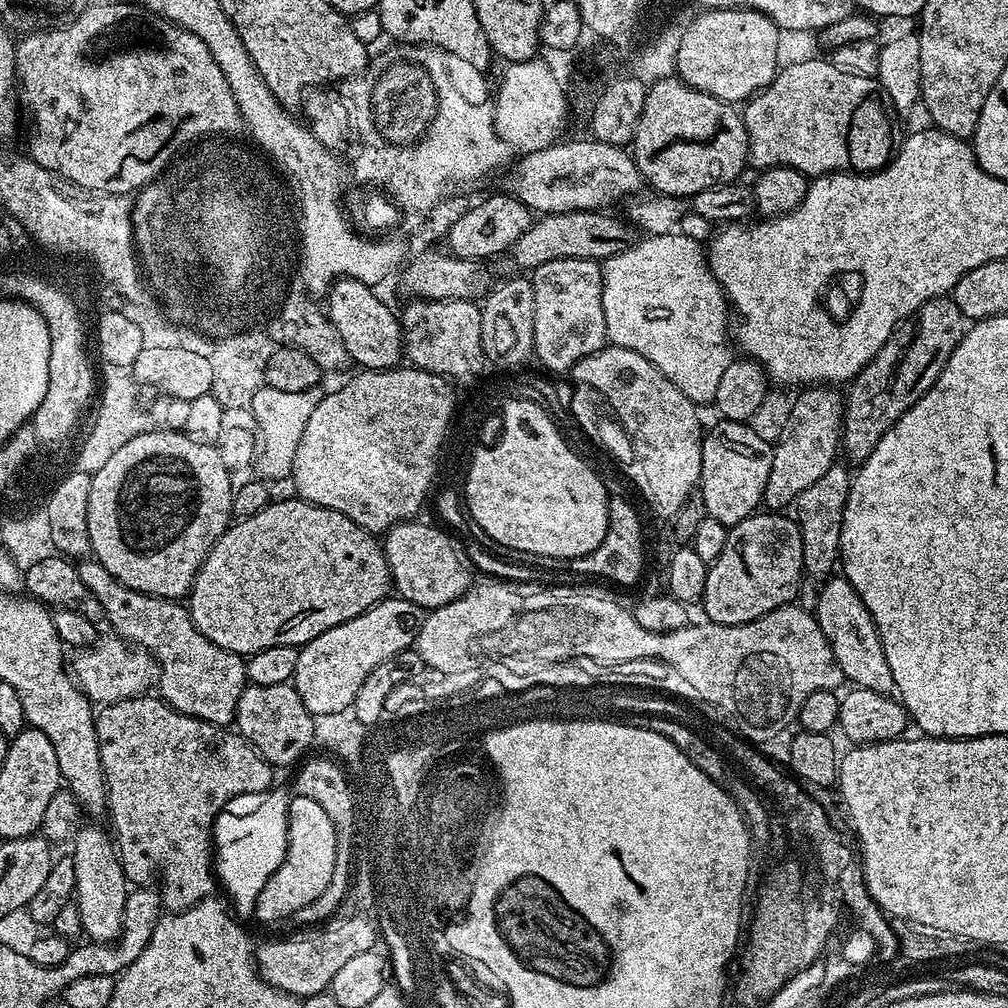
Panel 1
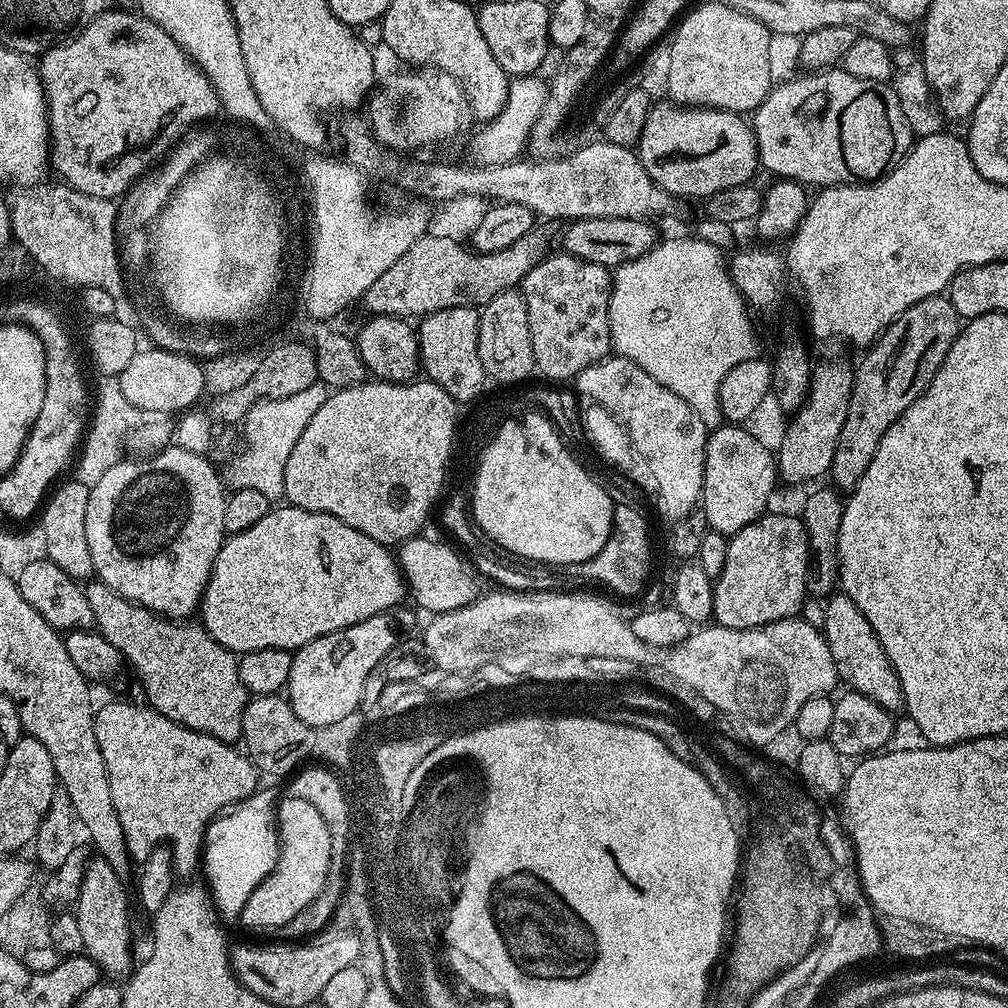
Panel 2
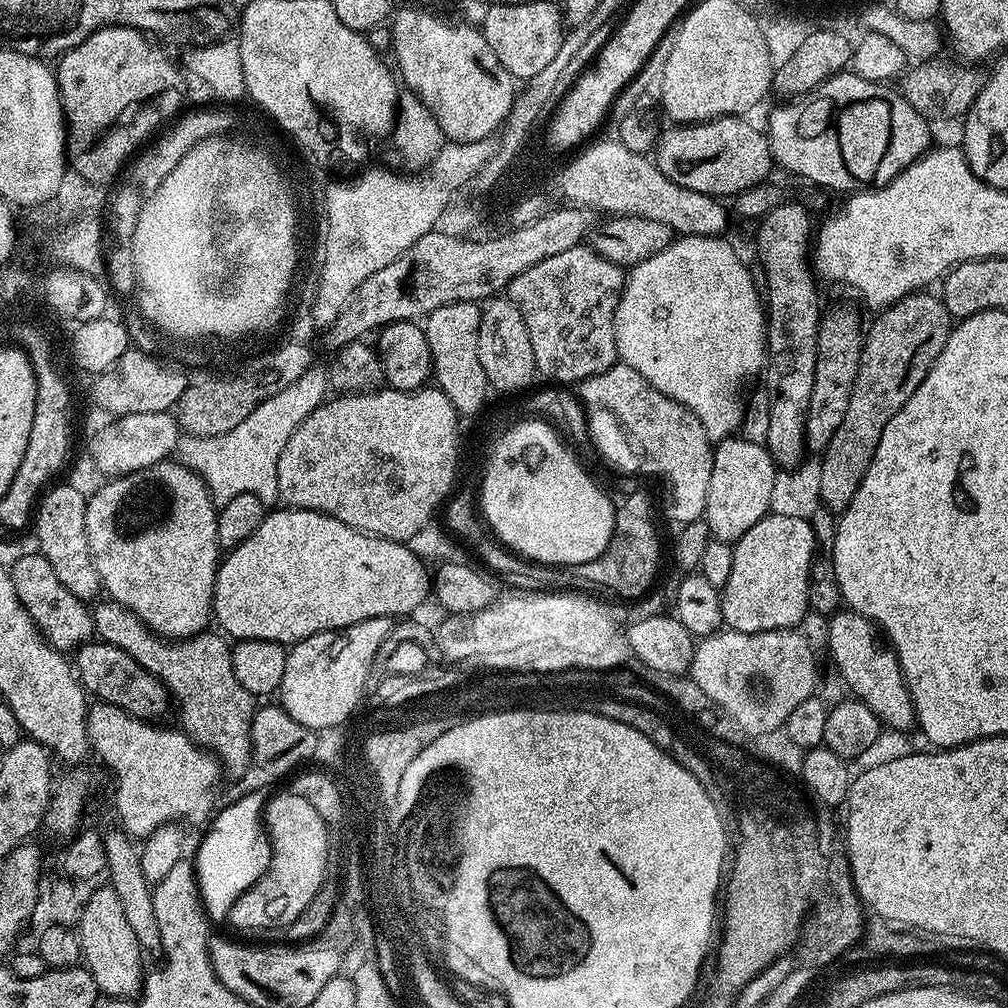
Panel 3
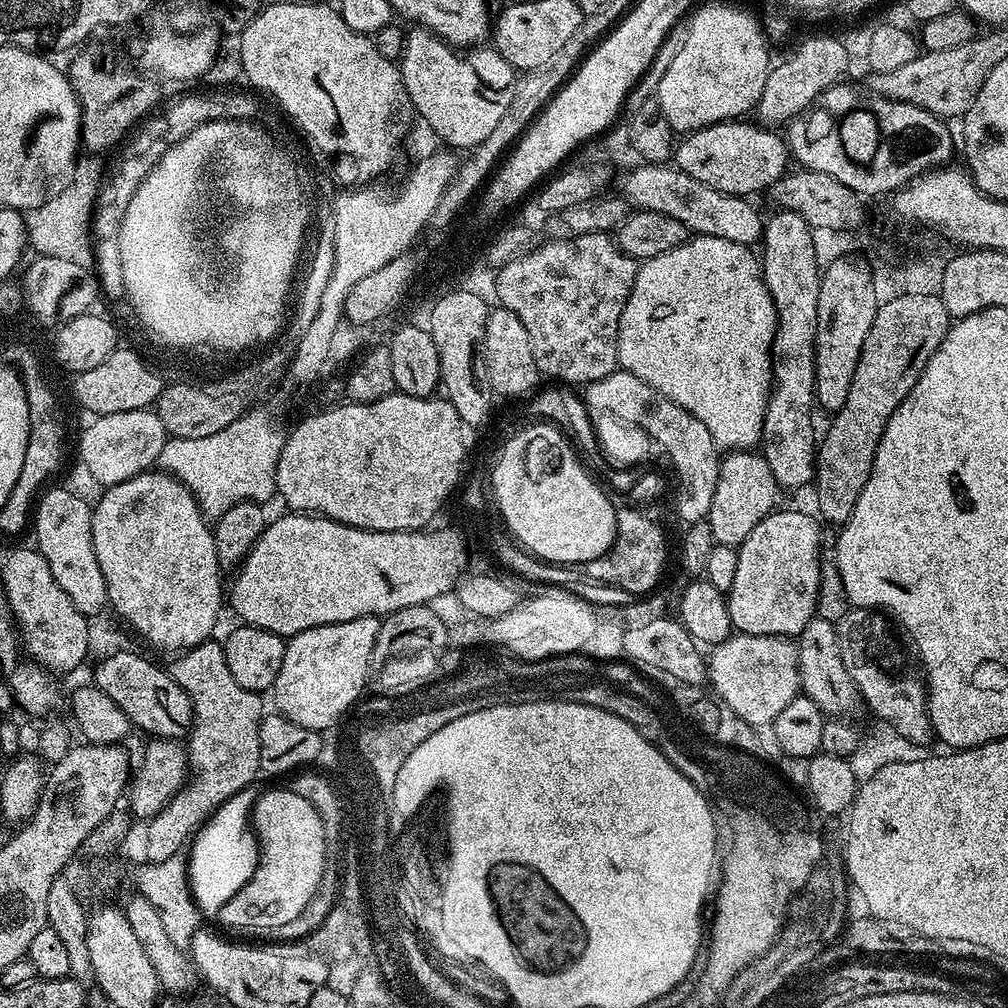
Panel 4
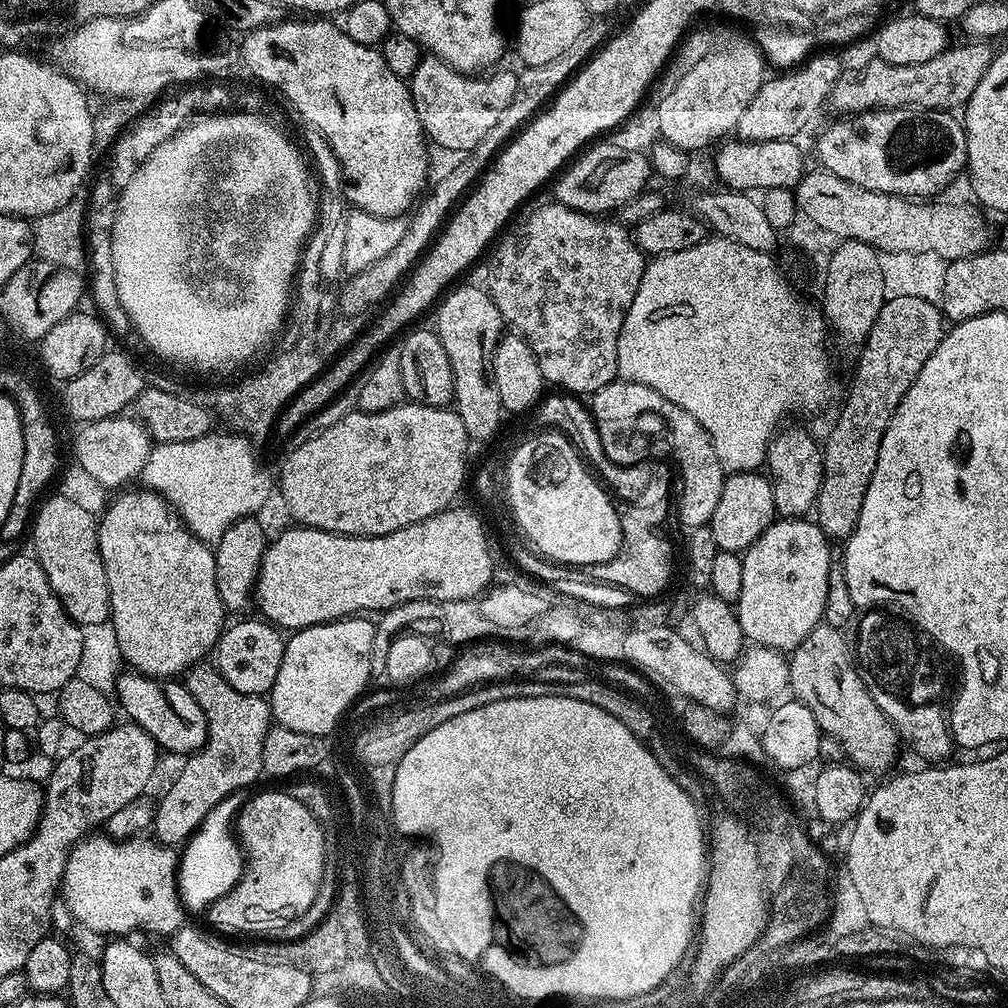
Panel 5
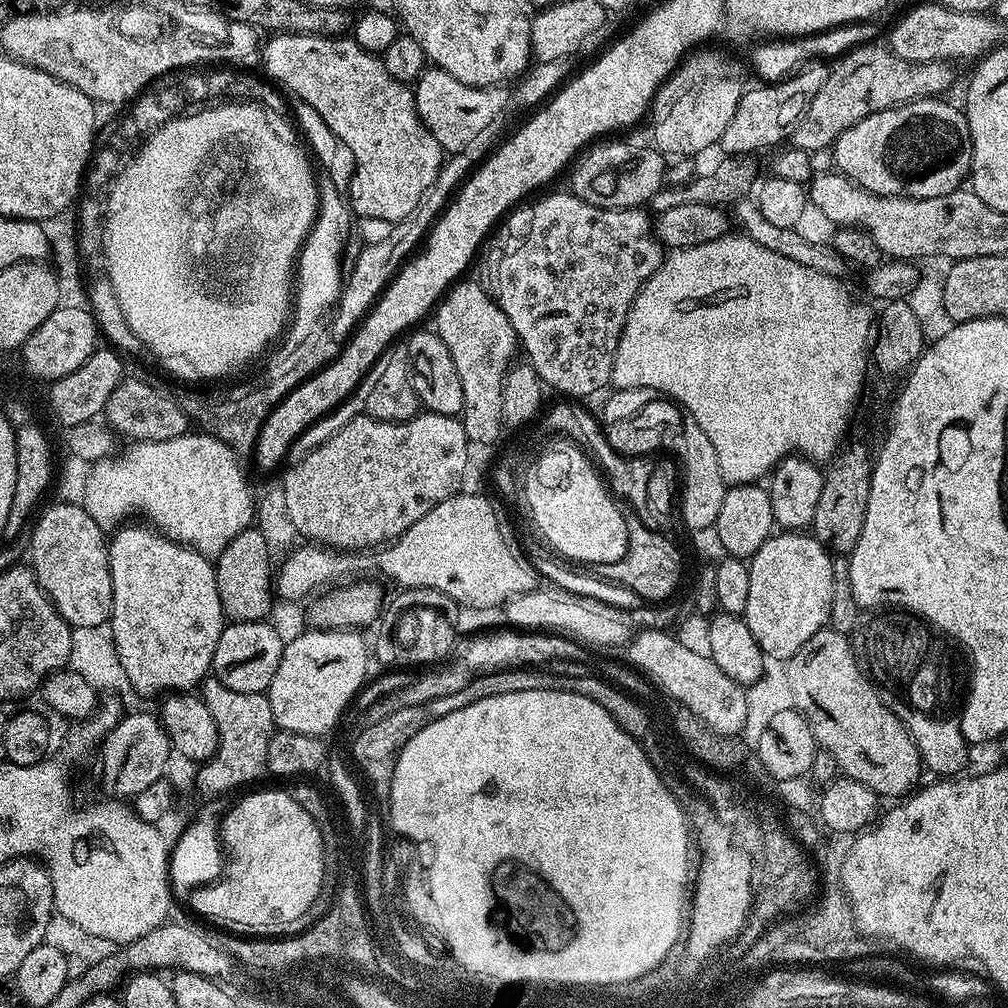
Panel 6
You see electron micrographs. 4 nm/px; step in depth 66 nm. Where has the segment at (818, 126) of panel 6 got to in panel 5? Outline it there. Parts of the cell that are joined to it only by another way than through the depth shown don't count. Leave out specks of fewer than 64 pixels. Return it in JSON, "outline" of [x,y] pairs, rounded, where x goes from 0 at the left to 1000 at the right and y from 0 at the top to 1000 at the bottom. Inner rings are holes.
{"outline":[[[955,43],[949,48],[938,48],[935,54],[923,58],[923,62],[907,62],[907,65],[887,65],[878,60],[865,58],[854,67],[838,66],[831,81],[827,81],[823,103],[833,113],[863,111],[870,107],[951,108],[964,96],[970,81],[974,81],[974,73],[978,73],[986,55],[983,43]]]}

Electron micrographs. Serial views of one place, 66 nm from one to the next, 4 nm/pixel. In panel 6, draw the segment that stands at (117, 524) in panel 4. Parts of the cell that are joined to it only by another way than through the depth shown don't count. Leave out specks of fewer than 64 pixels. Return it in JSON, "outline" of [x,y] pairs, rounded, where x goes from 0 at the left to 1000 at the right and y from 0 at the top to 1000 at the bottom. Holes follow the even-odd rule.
{"outline":[[[130,520],[114,525],[107,536],[107,557],[111,563],[113,581],[109,618],[117,657],[121,657],[127,683],[139,690],[155,691],[193,684],[209,668],[212,645],[224,618],[220,597],[216,593],[211,557],[199,548],[169,535],[154,523]]]}

